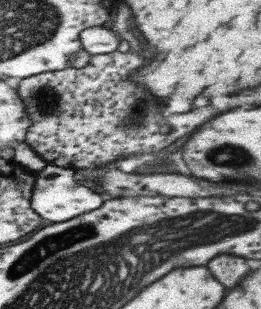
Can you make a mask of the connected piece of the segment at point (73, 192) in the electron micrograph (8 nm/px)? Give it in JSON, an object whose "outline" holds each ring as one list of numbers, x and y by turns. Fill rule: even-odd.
{"outline":[[47,164,41,172,35,174,35,188,31,192,31,210,49,222,65,222,73,216,79,216,83,212,99,208,103,198,95,192,91,192,85,186,77,186,73,180,73,172,65,170,55,164]]}

